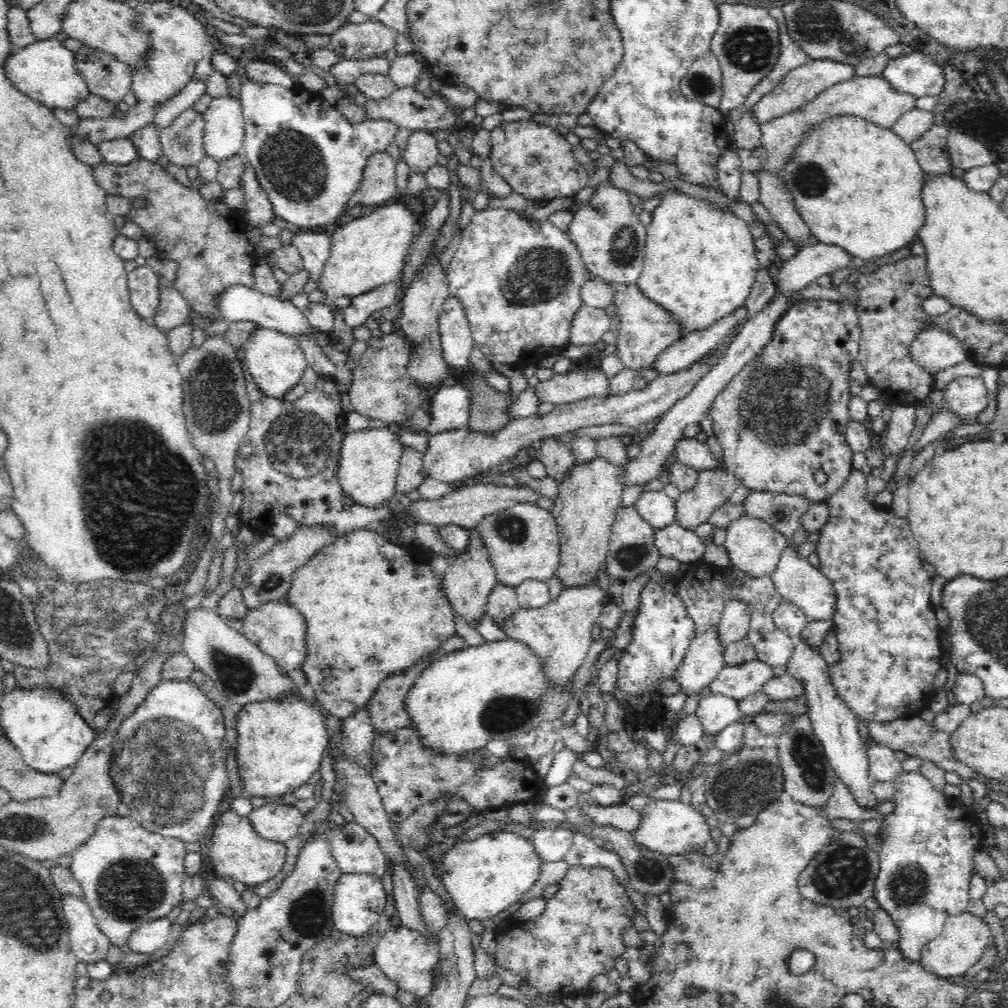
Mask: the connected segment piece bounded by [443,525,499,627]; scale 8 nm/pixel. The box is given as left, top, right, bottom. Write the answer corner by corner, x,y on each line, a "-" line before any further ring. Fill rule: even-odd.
477,525
470,529
470,546
460,555
450,560
450,565
443,575
443,589
451,607
456,611
457,616
463,620
468,627
474,627
487,613
487,602
498,584
497,574
494,565
487,558
485,548
479,540

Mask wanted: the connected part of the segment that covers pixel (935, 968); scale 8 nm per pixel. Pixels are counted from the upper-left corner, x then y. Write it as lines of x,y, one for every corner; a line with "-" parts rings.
964,912
946,920
942,932
922,948
920,963
924,970
942,979
962,976
984,956
988,948
990,931
988,925
979,916

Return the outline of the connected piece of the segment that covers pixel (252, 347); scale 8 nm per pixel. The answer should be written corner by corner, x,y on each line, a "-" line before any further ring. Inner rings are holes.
258,327
244,348
244,368
248,369
263,394
271,398
283,400
286,392
290,392
300,382
309,367
300,341
274,329

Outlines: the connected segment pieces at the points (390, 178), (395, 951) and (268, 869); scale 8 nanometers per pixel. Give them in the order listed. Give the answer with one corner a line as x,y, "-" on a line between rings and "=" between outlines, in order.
377,153
370,158
361,188
356,194
356,198
362,206
372,209
396,199
398,164
399,162
388,153
=
404,925
390,928
379,938
373,950
377,967
385,972
390,980
396,981
402,990
416,994
417,997
429,996
433,990
433,970
440,962
438,946
416,930
=
231,808
219,818
211,838
210,857
216,878
226,877
228,881
243,882
254,887
274,878
286,864
288,848
281,842
262,838
252,826
249,817
236,814

